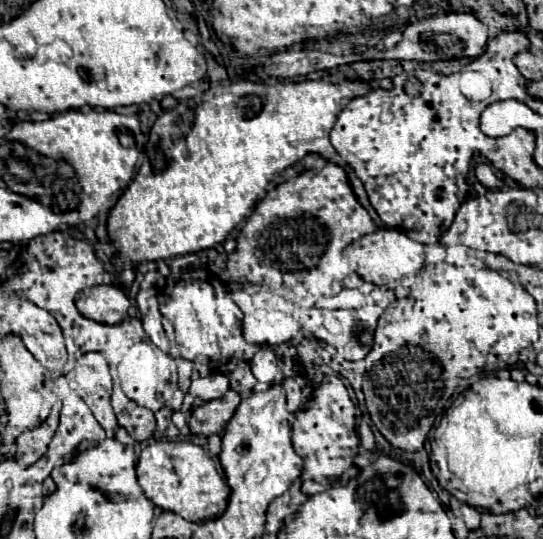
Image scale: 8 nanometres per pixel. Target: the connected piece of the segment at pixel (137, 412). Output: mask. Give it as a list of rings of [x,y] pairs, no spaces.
[[[136,401],[133,402],[118,413],[118,421],[124,429],[128,429],[134,435],[136,441],[146,441],[156,431],[156,417],[150,409],[146,409],[148,407],[140,403],[136,405]]]

